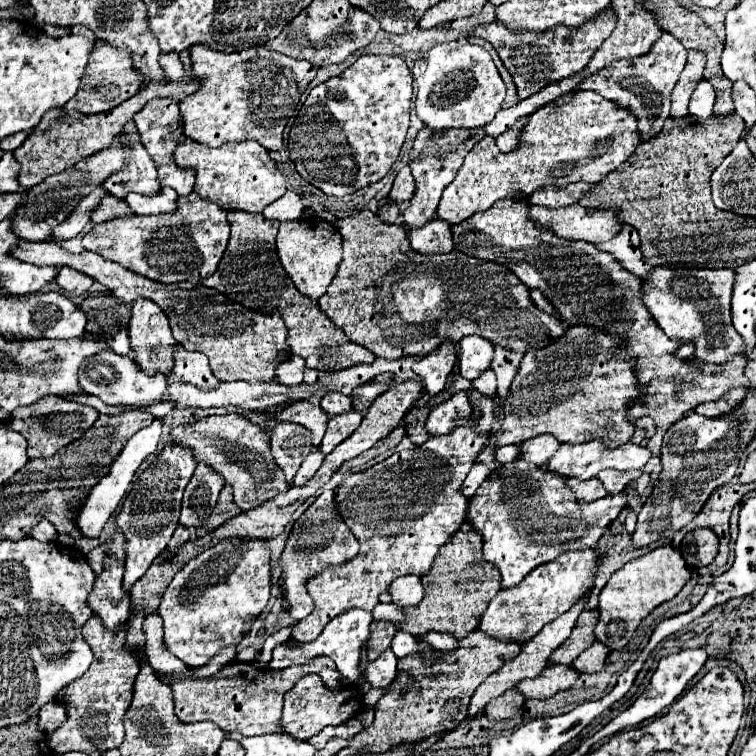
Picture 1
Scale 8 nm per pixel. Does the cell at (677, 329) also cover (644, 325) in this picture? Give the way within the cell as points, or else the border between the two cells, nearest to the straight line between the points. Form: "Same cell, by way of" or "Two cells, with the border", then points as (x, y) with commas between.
Two cells, with the border (642, 279), (640, 293), (643, 304), (647, 307), (647, 310), (651, 311), (655, 322), (661, 327), (661, 330), (669, 338), (678, 340), (682, 344)

